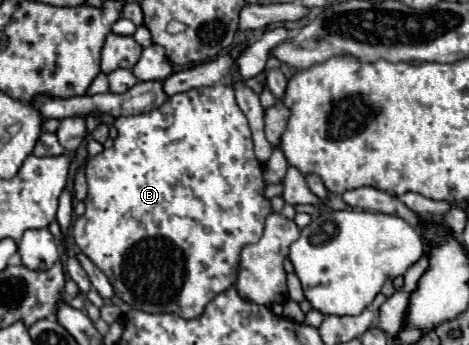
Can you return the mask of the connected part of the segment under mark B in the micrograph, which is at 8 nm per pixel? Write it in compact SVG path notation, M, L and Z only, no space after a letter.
M214 84L206 88L194 88L188 92L180 92L170 96L168 104L162 104L156 108L156 112L146 112L144 116L120 116L120 120L114 122L118 136L112 144L112 148L102 150L100 154L92 156L86 164L86 180L88 180L88 196L84 200L86 212L76 218L72 224L72 236L78 244L80 252L84 252L112 282L114 280L114 294L130 304L136 310L150 312L150 314L162 314L162 312L174 312L186 320L202 316L206 304L214 300L220 292L228 290L238 280L238 264L240 264L240 252L248 244L256 244L264 230L264 220L268 214L272 214L270 200L264 196L264 180L262 180L262 164L254 156L252 136L248 128L248 120L238 108L234 100L234 88L230 84Z

